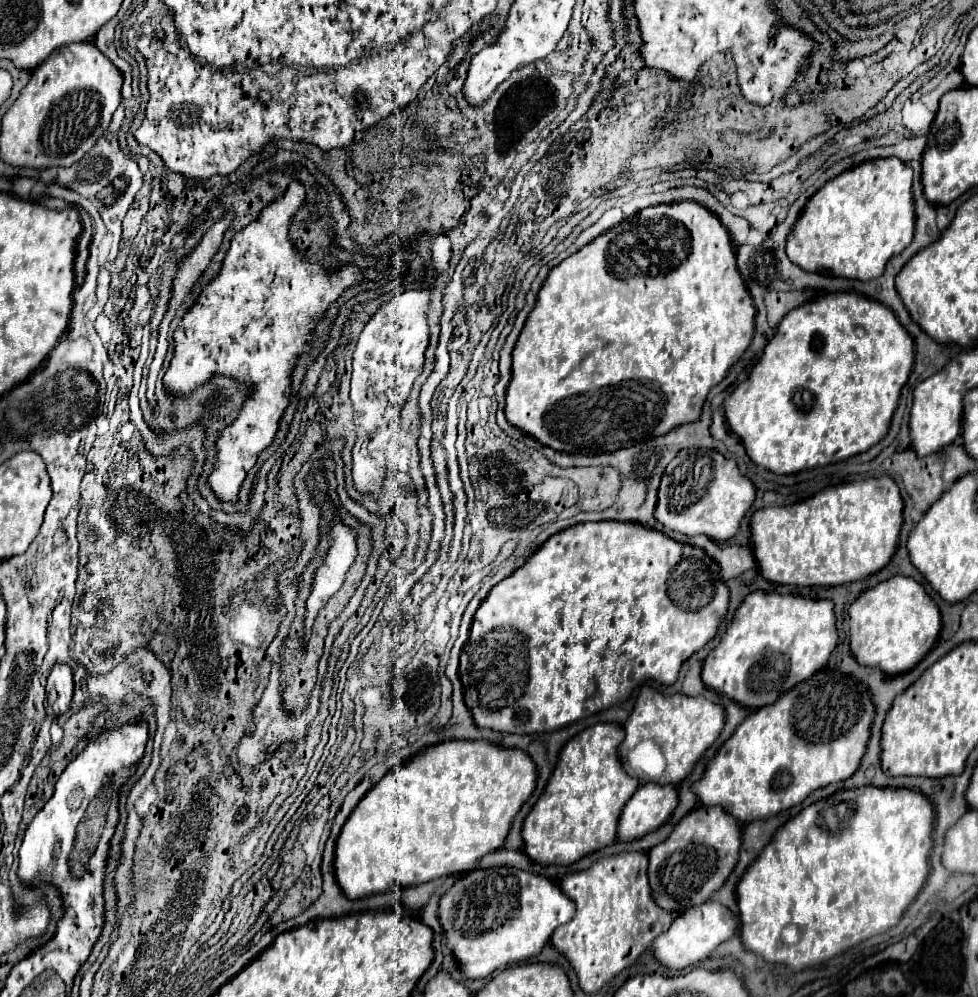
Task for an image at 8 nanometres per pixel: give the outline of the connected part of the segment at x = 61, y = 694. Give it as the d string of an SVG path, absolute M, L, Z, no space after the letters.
M56 664L46 682L46 714L62 716L72 704L72 670L66 664Z

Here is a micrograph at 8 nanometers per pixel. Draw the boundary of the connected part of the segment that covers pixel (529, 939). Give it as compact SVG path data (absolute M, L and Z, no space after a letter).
M488 868L472 870L442 896L440 900L440 924L444 926L446 942L458 960L458 968L466 978L488 978L496 970L504 970L510 964L524 962L538 956L542 948L550 942L552 932L568 924L574 918L576 904L562 892L562 888L546 876L530 874L518 868Z

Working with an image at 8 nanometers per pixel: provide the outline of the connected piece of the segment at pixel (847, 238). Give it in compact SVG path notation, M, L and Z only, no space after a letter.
M878 158L862 162L836 178L828 180L804 206L792 234L786 242L786 254L794 264L806 272L818 272L824 276L842 276L854 280L874 280L884 272L890 258L902 252L912 238L916 228L914 196L912 196L912 168L898 158Z

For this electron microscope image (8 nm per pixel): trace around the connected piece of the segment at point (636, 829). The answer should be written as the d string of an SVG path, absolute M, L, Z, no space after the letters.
M648 782L636 790L626 802L620 824L618 840L630 842L660 828L678 806L678 790L672 784Z

